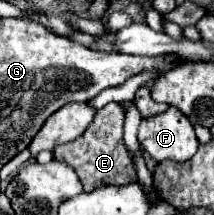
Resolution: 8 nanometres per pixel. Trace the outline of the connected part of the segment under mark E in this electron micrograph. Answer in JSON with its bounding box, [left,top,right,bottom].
[52,103,136,191]

